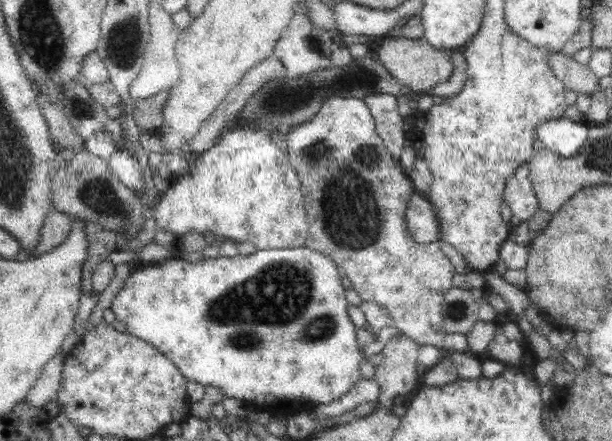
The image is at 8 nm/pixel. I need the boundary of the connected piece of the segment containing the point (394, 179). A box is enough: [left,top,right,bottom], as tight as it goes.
[282,96,456,349]

